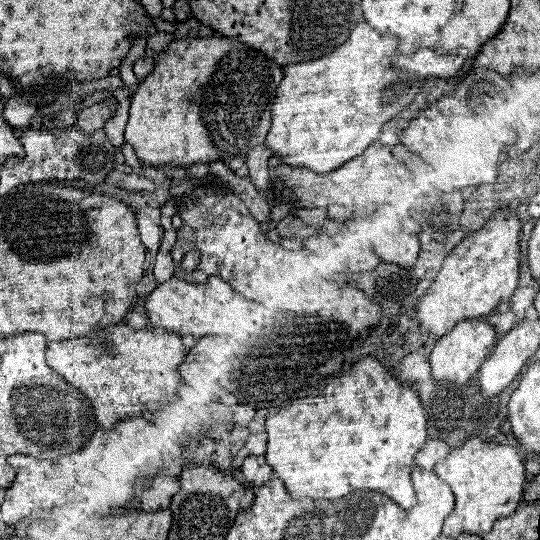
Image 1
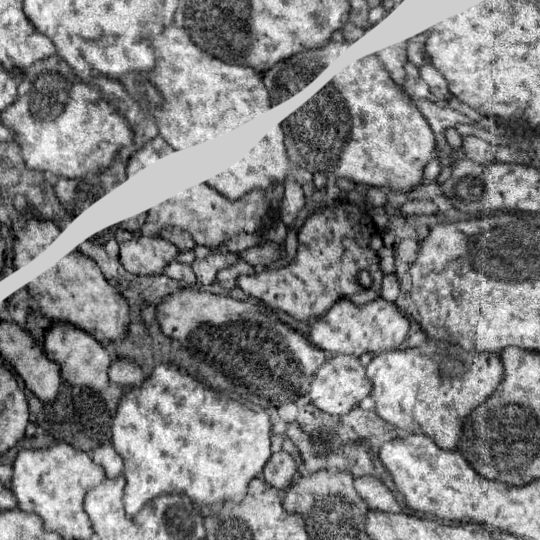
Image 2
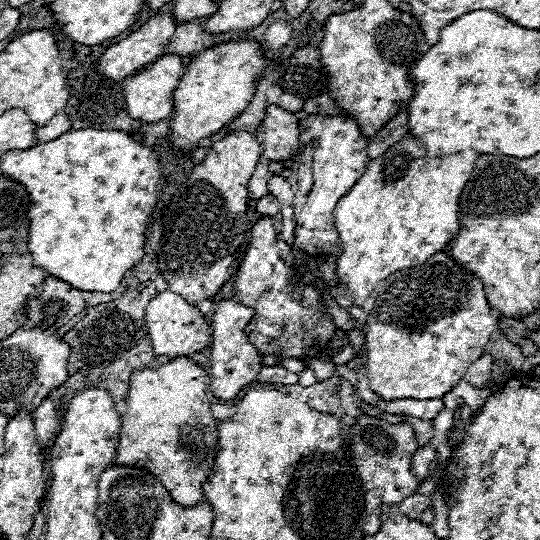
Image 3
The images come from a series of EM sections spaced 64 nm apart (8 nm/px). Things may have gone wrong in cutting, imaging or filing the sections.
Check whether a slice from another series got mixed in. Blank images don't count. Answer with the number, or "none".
none

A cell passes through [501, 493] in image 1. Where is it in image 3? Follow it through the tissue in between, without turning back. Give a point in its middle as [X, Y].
[28, 75]

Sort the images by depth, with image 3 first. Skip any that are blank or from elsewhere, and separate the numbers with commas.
3, 2, 1

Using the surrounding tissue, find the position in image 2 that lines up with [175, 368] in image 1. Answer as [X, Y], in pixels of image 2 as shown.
[381, 383]

